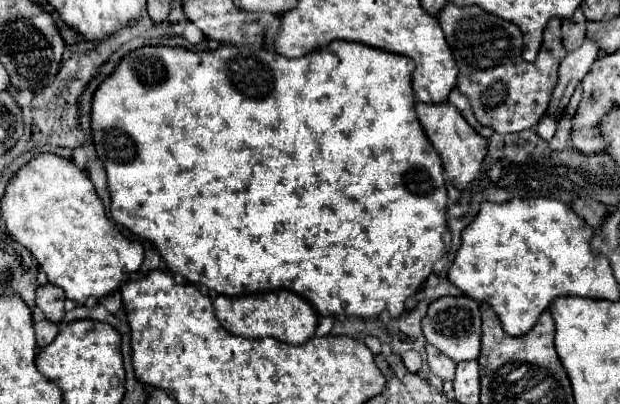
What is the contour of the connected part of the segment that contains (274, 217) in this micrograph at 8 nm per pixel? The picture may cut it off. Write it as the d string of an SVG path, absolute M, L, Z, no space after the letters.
M331 41L327 47L315 49L299 59L287 59L275 51L265 51L265 49L249 49L249 47L239 47L239 45L221 45L215 51L189 51L185 47L167 47L167 45L147 45L141 47L129 55L125 55L119 65L113 69L111 75L103 79L103 83L97 87L93 93L91 101L91 133L93 133L93 145L97 155L101 157L105 171L107 171L107 185L111 193L111 219L123 227L127 227L131 233L139 235L141 239L151 241L161 257L165 259L167 267L173 273L181 273L187 281L191 283L201 283L205 281L205 287L221 293L221 295L247 295L247 293L265 293L271 289L291 289L293 293L299 293L305 297L319 315L355 315L363 319L377 317L381 311L389 311L391 317L399 317L399 313L405 311L405 301L411 297L419 285L429 277L433 271L433 265L437 259L445 255L445 245L443 245L443 231L445 231L445 213L447 213L447 189L445 189L445 179L443 179L443 167L437 151L433 145L427 141L425 133L421 131L419 119L415 115L415 97L411 89L411 71L415 69L413 61L403 55L379 51L375 47L363 45L363 43L351 43L351 41Z

